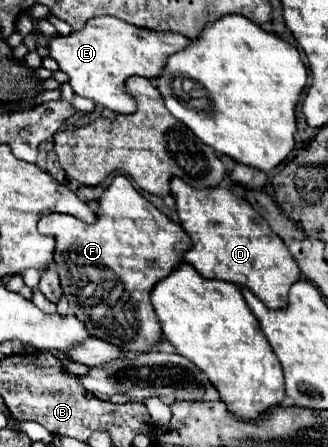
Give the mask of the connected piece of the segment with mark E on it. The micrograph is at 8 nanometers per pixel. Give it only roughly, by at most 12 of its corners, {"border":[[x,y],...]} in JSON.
{"border":[[117,17],[49,37],[81,97],[133,113],[129,75],[157,77],[189,45]]}

